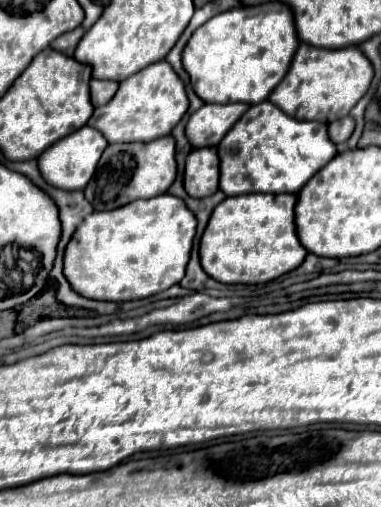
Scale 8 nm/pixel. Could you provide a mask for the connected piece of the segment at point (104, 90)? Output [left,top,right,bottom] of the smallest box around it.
[90,80,118,106]

